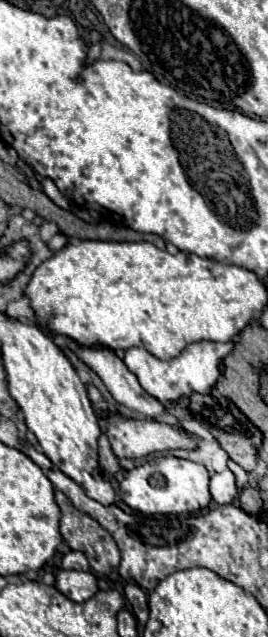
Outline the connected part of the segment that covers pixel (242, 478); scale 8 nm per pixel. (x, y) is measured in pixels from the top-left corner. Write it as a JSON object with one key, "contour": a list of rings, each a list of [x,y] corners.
{"contour":[[[228,460],[228,468],[234,472],[234,476],[236,476],[236,486],[238,488],[244,488],[246,484],[248,484],[248,472],[242,468],[242,466],[238,466],[236,462],[232,462],[232,460]]]}

